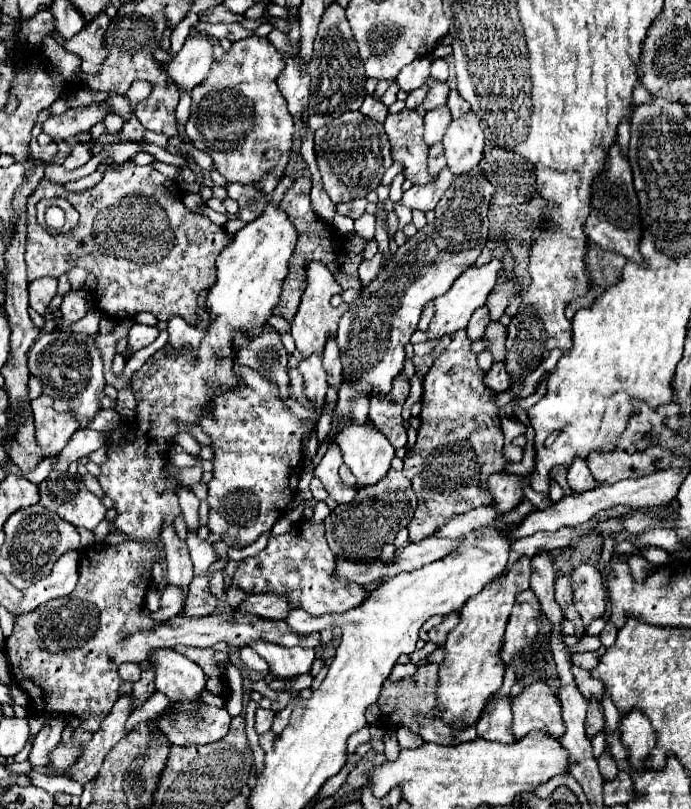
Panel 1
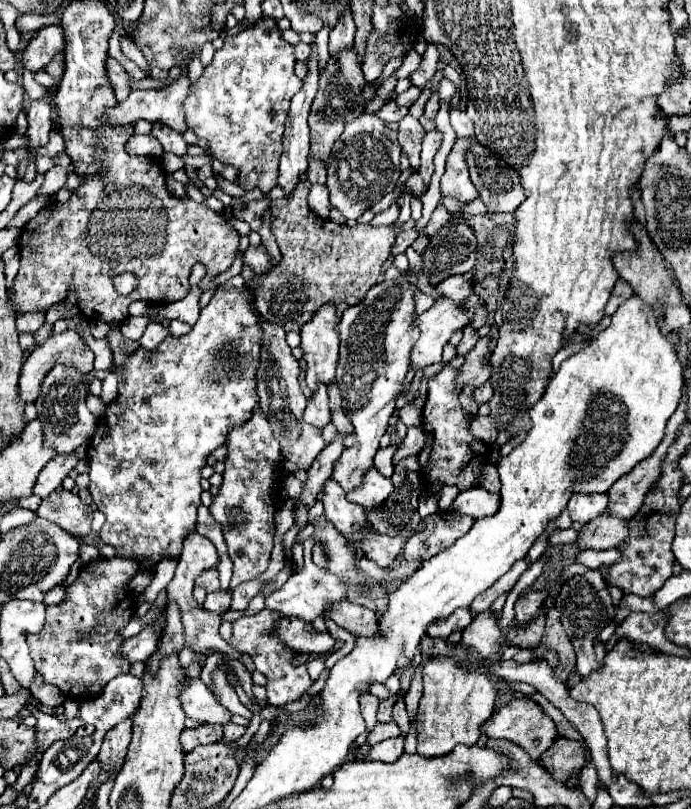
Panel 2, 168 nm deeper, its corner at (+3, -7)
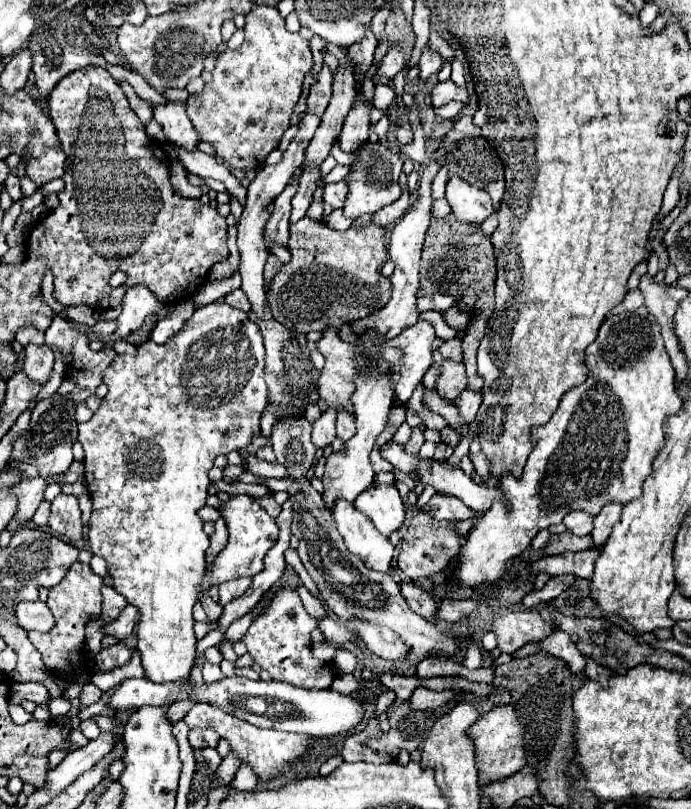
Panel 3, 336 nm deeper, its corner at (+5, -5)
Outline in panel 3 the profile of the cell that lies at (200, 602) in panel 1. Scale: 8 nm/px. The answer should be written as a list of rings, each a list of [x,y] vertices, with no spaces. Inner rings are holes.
[[[246,577],[246,579],[236,579],[236,581],[228,581],[228,583],[222,583],[222,585],[218,587],[218,591],[220,591],[220,603],[222,603],[222,605],[226,605],[226,603],[230,603],[234,597],[244,595],[250,583],[252,583],[252,579],[250,579],[250,577]]]

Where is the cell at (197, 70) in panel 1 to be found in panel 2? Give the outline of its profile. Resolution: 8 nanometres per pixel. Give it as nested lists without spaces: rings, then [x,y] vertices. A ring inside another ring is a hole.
[[[180,75],[176,81],[172,81],[168,87],[158,89],[158,91],[132,91],[128,95],[126,101],[118,103],[116,107],[112,107],[110,111],[106,111],[106,115],[102,115],[102,121],[116,127],[116,125],[132,125],[138,119],[146,119],[146,121],[162,121],[166,125],[170,125],[176,131],[186,131],[186,121],[184,121],[184,99],[186,95],[190,95],[190,89],[194,87],[194,83],[188,79],[188,75]]]

